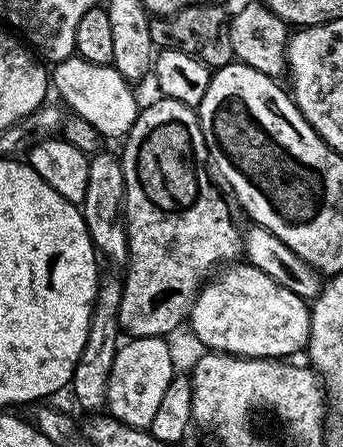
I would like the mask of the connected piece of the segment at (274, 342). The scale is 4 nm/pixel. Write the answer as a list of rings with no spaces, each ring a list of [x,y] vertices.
[[[231,263],[222,270],[223,274],[214,281],[208,280],[200,288],[189,314],[189,326],[195,337],[208,350],[234,353],[237,357],[290,358],[290,353],[306,350],[311,330],[311,310],[308,302],[293,291],[281,287],[272,277],[265,275],[249,263]]]

